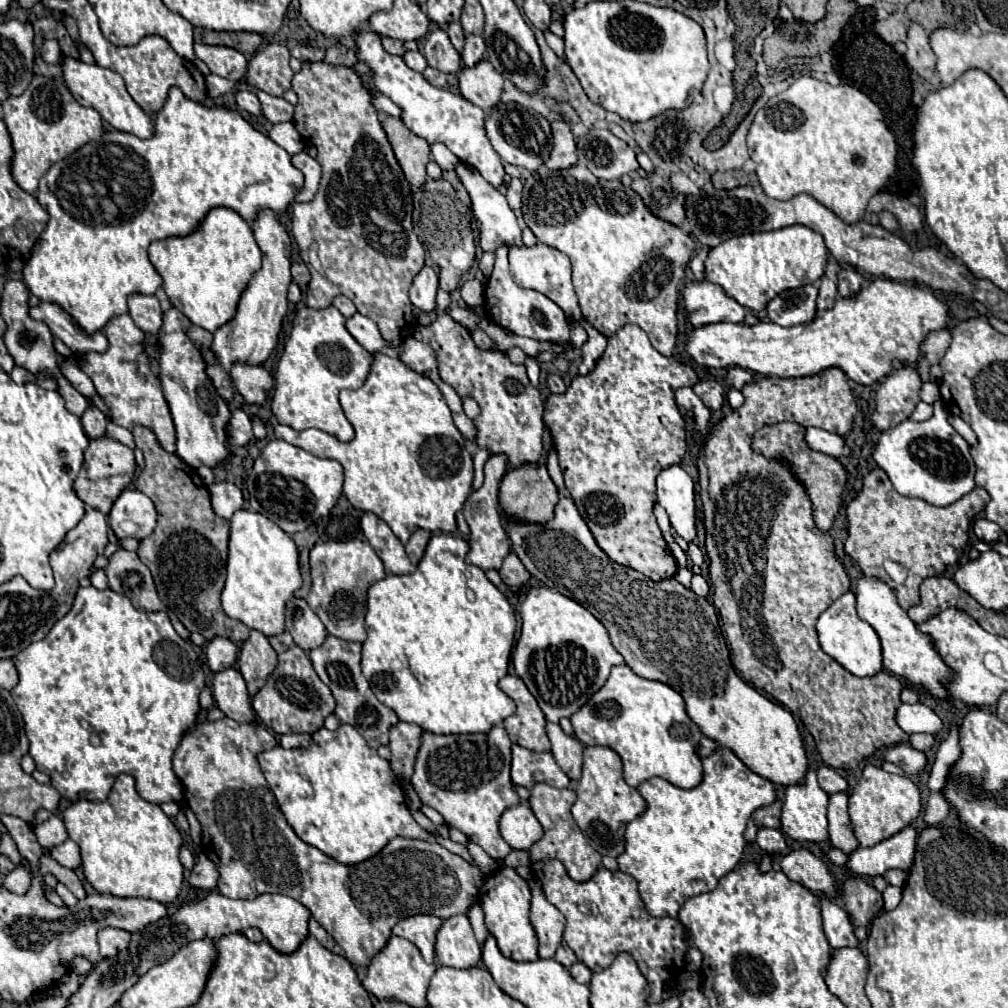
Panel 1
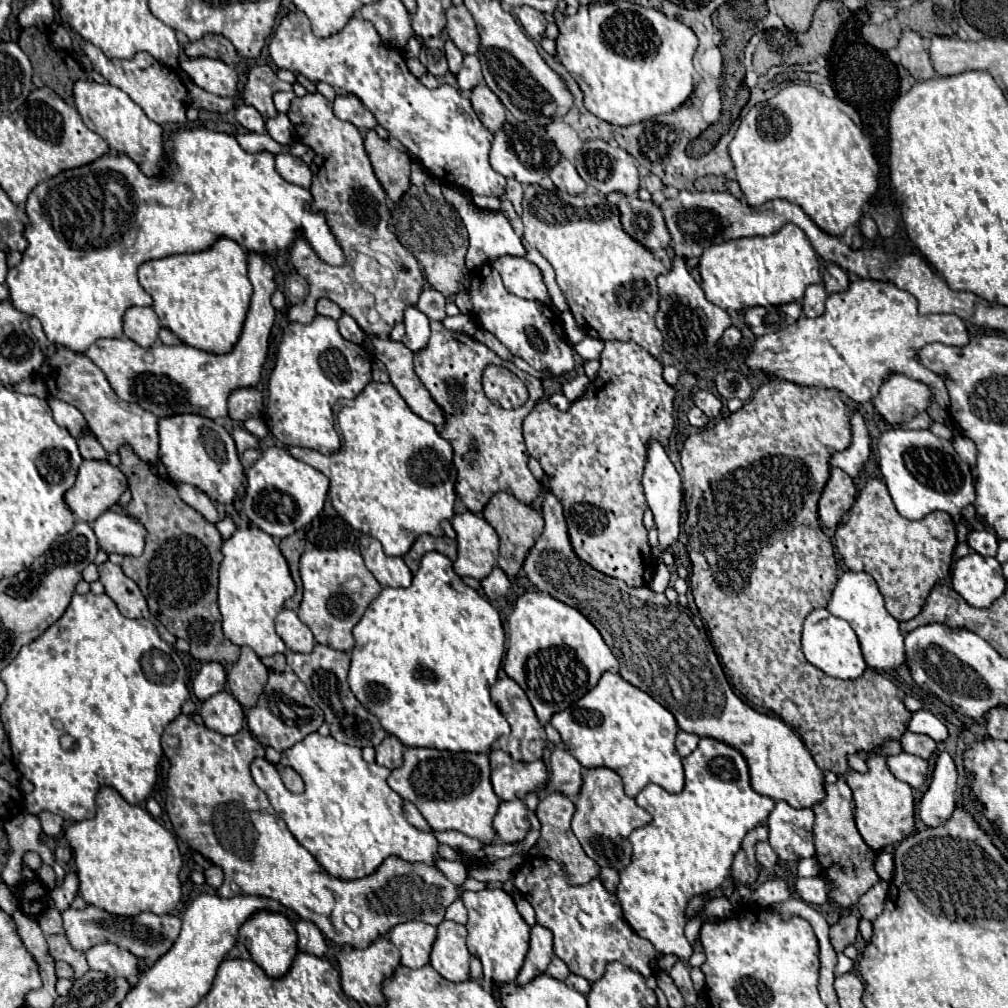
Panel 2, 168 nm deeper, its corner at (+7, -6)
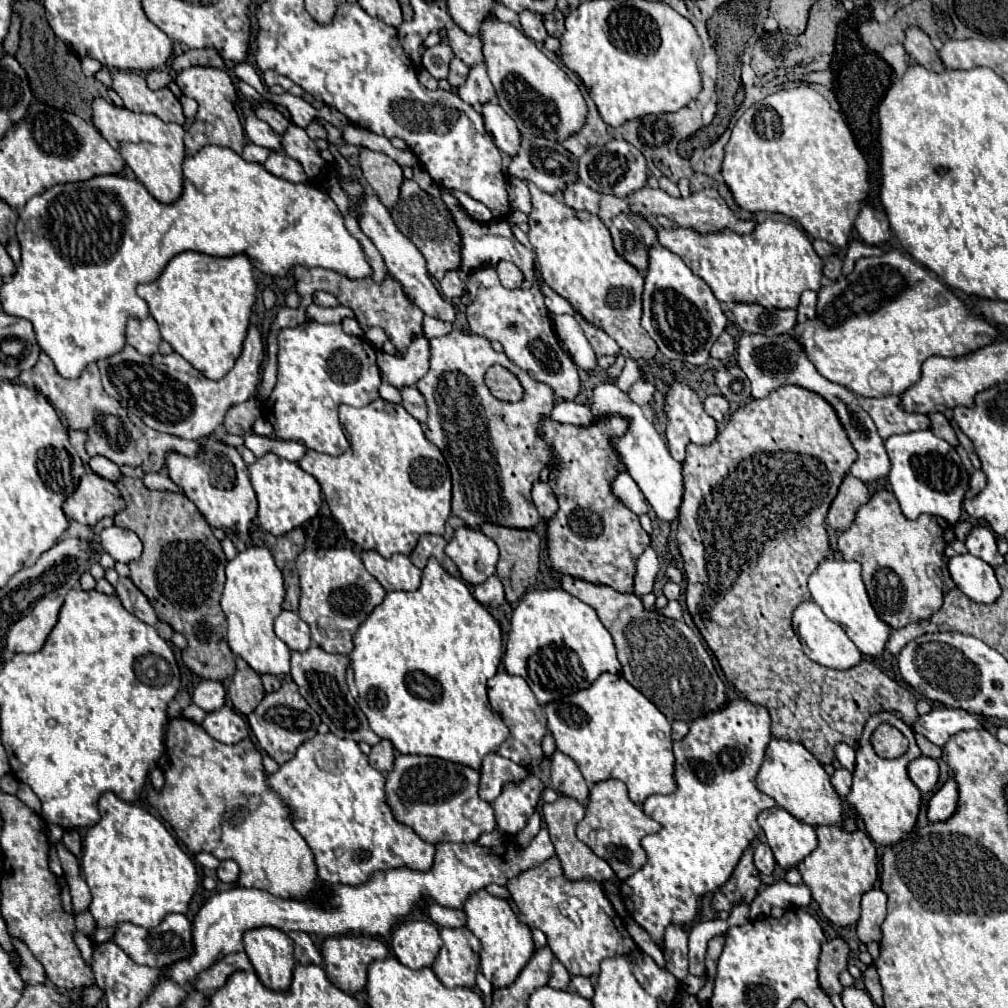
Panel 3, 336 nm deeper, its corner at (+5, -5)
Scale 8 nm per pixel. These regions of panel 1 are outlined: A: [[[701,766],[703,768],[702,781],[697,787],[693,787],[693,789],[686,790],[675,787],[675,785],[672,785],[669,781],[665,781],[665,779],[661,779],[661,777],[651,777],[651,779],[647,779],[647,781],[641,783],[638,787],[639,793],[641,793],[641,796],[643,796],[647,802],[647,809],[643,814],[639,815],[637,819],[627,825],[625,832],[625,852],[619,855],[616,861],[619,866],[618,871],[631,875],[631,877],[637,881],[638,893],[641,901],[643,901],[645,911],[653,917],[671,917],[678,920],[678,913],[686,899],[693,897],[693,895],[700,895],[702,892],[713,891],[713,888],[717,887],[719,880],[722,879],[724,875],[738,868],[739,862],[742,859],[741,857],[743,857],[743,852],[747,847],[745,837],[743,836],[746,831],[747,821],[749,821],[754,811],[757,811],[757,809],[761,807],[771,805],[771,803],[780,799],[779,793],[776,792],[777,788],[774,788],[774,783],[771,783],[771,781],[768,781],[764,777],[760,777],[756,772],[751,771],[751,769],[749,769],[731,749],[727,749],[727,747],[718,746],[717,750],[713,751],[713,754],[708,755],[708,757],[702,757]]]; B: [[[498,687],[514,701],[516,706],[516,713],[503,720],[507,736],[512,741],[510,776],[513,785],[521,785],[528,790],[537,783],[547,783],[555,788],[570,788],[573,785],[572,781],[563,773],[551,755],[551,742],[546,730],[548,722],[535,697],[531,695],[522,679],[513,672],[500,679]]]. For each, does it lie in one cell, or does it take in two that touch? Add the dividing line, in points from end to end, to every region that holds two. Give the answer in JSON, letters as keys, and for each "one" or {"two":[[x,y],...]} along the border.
{"A":"one","B":{"two":[[512,744],[520,744],[537,752],[549,752]]}}

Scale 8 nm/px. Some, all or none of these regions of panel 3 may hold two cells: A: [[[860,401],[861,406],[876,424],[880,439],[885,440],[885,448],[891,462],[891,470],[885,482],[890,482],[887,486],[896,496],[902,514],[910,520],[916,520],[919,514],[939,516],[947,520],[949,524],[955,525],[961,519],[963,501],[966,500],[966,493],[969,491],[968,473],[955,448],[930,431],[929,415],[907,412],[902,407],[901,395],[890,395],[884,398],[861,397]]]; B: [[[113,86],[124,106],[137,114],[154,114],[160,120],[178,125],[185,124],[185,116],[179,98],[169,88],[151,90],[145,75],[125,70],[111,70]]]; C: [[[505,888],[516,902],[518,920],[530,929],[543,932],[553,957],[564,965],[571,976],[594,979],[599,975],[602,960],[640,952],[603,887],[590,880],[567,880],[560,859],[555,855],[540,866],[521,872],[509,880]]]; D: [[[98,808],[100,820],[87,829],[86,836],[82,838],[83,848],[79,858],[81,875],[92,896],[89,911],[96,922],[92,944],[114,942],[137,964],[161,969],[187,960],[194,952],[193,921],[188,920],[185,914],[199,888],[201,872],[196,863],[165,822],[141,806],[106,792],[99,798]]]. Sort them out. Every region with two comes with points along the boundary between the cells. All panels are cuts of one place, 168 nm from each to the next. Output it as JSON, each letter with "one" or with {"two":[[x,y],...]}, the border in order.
{"A":{"two":[[928,429],[915,429],[913,431],[897,433],[890,435],[885,441]]},"B":"one","C":"one","D":{"two":[[184,914],[168,913],[153,927],[122,922],[115,929],[111,940]]}}

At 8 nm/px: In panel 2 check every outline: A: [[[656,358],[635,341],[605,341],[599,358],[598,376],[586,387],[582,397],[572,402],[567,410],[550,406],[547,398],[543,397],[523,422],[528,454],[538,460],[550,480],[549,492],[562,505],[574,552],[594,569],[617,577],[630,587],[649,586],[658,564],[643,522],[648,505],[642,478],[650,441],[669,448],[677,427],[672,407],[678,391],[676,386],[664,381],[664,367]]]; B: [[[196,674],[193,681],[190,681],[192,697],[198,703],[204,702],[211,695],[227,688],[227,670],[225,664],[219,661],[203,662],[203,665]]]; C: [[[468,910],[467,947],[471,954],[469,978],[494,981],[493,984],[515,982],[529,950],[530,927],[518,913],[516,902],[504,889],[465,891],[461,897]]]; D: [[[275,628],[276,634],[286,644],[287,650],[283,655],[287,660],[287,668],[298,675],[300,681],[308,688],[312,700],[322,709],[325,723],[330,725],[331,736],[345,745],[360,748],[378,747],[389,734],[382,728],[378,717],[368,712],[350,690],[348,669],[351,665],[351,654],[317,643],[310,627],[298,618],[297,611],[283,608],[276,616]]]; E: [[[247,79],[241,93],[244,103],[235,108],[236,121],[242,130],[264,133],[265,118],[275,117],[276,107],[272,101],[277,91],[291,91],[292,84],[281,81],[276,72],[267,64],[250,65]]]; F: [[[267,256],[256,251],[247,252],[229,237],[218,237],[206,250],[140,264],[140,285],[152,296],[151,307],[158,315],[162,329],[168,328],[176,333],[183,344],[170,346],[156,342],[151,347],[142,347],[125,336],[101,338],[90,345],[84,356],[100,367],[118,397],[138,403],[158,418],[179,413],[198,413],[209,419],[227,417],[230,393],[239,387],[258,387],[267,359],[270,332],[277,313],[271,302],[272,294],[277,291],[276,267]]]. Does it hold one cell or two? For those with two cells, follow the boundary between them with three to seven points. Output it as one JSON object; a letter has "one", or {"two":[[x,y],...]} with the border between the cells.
{"A":"one","B":"one","C":{"two":[[471,954],[474,954],[481,963],[483,980]]},"D":{"two":[[317,643],[309,652],[296,652],[289,648],[287,649]]},"E":{"two":[[244,103],[251,104],[265,117]]},"F":{"two":[[247,252],[247,275],[253,290],[237,341],[229,350],[220,353],[183,344]]}}

